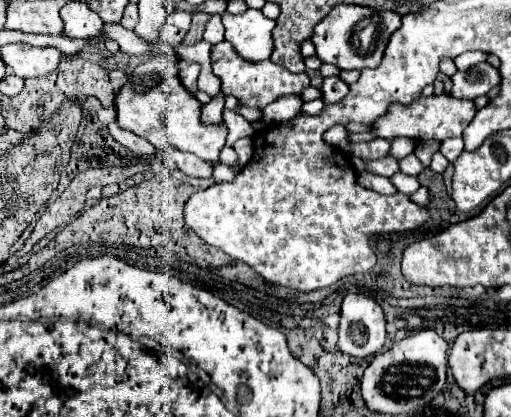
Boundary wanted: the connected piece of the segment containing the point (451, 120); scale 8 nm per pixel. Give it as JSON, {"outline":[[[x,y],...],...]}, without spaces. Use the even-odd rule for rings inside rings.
{"outline":[[[446,94],[428,96],[428,98],[422,96],[420,100],[416,100],[416,104],[410,104],[408,108],[394,104],[388,110],[388,116],[384,116],[384,120],[378,120],[374,126],[376,126],[376,134],[386,140],[392,140],[398,136],[408,136],[418,142],[430,140],[430,138],[442,142],[452,136],[462,136],[462,130],[470,124],[474,114],[476,114],[476,108],[474,108],[472,100],[458,100],[458,98],[446,96]]]}

